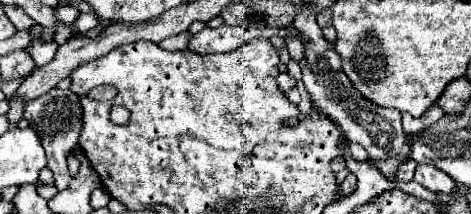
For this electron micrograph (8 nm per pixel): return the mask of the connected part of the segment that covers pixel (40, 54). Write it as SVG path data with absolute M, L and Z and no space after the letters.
M31 27L31 43L29 43L29 47L27 47L27 51L29 51L29 55L33 57L33 61L35 61L35 65L45 65L45 63L49 63L51 59L53 59L53 53L57 51L57 45L49 45L49 43L45 43L45 41L41 41L41 33L43 33L43 29L39 29L39 27Z

